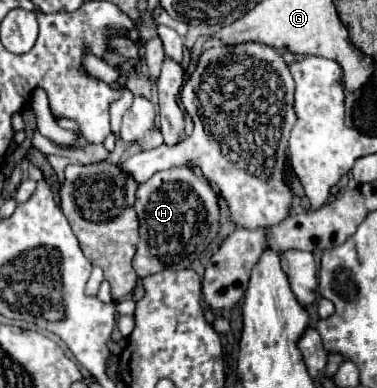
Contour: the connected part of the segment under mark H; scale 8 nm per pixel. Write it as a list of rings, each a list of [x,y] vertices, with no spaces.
[[[173,167],[155,173],[137,189],[135,211],[139,215],[141,241],[133,259],[139,277],[153,275],[163,269],[185,269],[209,247],[221,227],[221,205],[217,191],[187,167]]]

